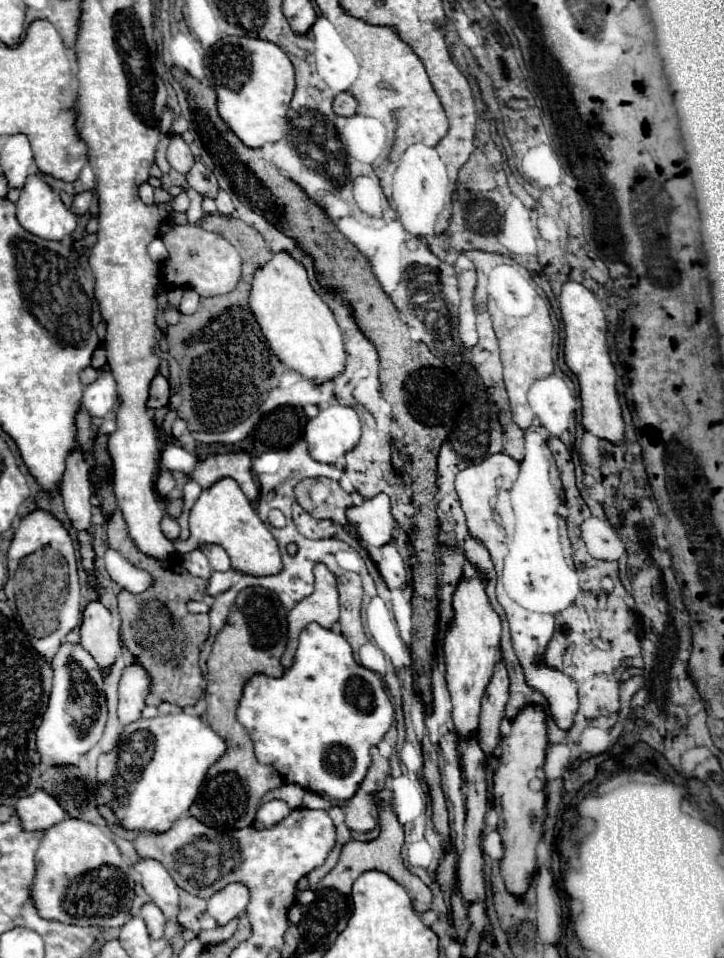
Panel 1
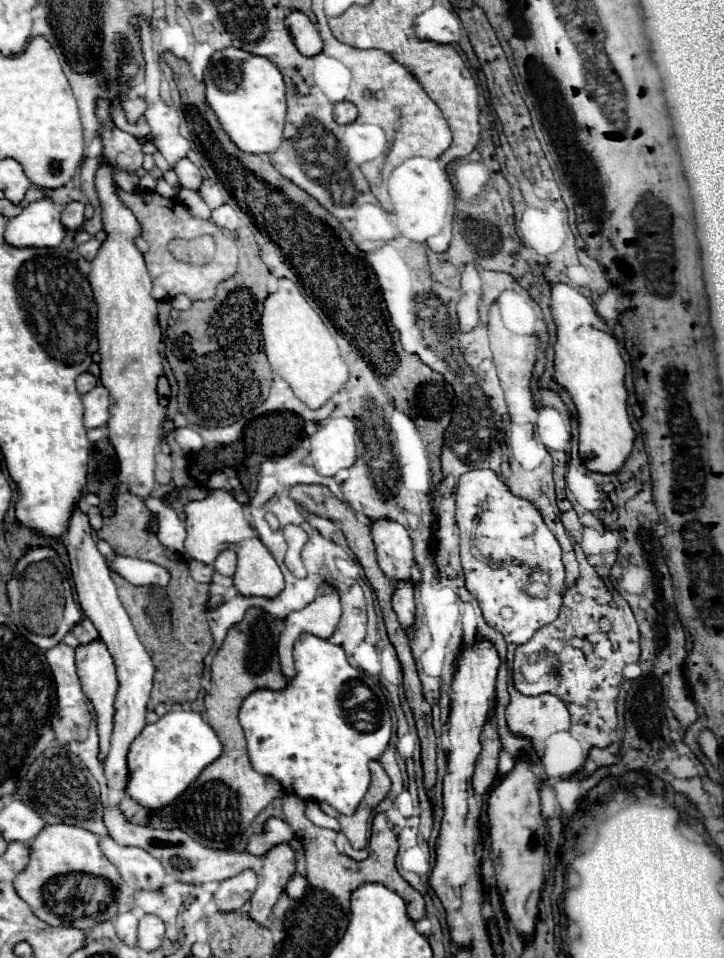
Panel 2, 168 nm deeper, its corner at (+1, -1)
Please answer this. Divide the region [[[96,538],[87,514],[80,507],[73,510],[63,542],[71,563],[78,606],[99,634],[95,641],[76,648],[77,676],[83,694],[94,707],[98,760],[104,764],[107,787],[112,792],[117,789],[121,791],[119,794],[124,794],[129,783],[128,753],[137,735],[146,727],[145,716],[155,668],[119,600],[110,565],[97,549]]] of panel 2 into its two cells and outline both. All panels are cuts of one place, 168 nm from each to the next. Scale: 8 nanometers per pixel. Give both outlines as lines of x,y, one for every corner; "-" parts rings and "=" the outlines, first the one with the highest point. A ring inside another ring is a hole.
80,507
73,510
69,521
67,534
63,538
69,555
70,571
74,579
78,606
82,614
95,626
99,638
103,640
116,667
116,677
119,687
116,694
116,716
110,741
110,750
105,758
104,773
107,787
110,791
121,791
124,794
129,783
128,753
130,747
146,727
145,716
148,713
147,705
153,688
155,668
149,653
134,629
129,614
119,600
118,592
111,578
110,565
105,556
97,549
94,530
90,527
87,514
=
101,638
93,640
87,645
76,648
76,667
79,683
85,697
93,704
98,733
98,760
104,763
110,750
110,741
116,716
116,694
119,680
116,677
116,667
105,643

